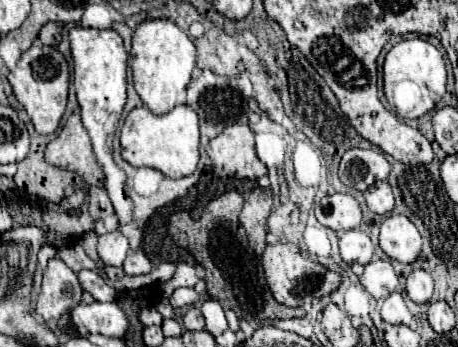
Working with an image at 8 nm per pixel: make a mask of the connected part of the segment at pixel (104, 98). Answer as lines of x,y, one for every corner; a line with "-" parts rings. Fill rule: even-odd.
75,26
69,32
69,42
71,42
71,56
73,56
73,68
75,68
73,84
75,84
77,102
81,108
81,120
93,142
95,158
105,172
105,188
115,206
119,222
125,224
133,216
133,202
129,200
125,192
125,172
119,170
111,158
111,146
113,146
115,130
117,130
125,100
127,100
127,94
125,94
127,80
125,78
127,78
127,58
129,56
125,52
123,38
115,30
95,30
95,28

